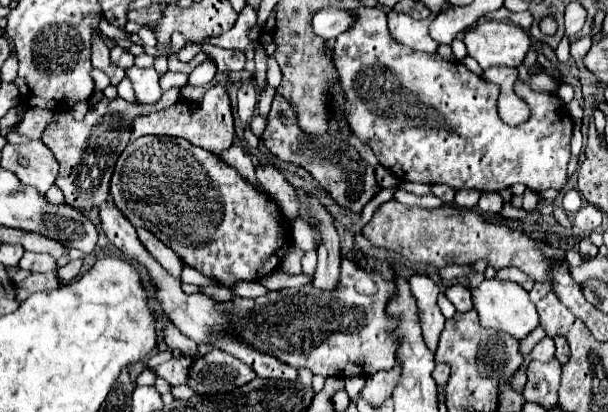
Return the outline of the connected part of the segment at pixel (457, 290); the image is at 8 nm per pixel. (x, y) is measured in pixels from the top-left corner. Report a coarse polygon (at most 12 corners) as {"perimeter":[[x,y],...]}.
{"perimeter":[[462,284],[448,286],[446,298],[456,306],[456,312],[472,308],[470,288]]}

